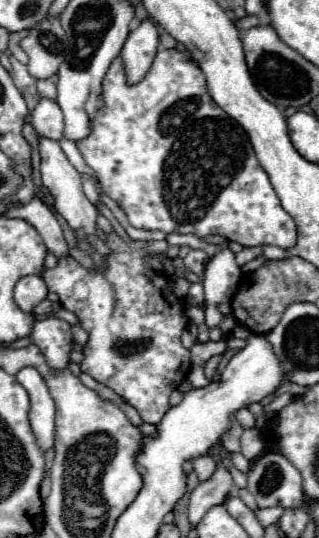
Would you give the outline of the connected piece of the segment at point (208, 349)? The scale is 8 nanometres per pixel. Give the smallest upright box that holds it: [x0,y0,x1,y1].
[191,337,229,365]

